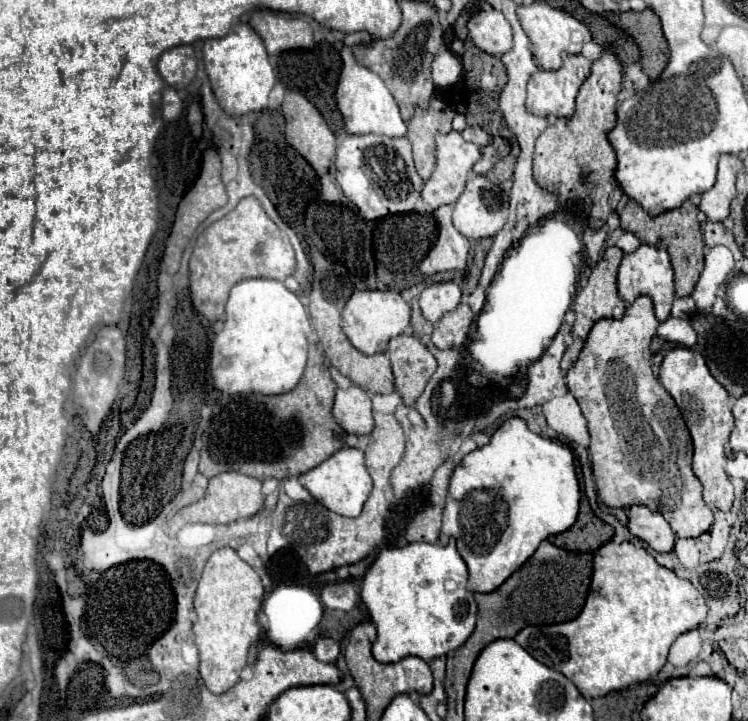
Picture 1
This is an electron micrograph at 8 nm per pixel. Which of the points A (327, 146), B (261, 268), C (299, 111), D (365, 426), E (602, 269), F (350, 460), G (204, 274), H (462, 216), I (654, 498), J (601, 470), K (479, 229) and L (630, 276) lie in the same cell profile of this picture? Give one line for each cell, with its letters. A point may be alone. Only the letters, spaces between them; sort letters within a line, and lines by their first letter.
A C
B G
D
E
F
H K
I J
L

